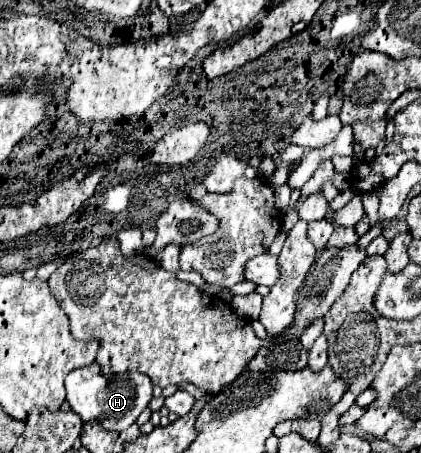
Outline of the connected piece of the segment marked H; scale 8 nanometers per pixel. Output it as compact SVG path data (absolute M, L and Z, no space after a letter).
M95 363L71 371L71 375L67 375L65 379L65 389L67 389L67 403L83 421L97 419L109 433L125 431L127 427L131 427L153 397L153 383L147 375L125 373L105 379L103 375L99 375L99 367Z

